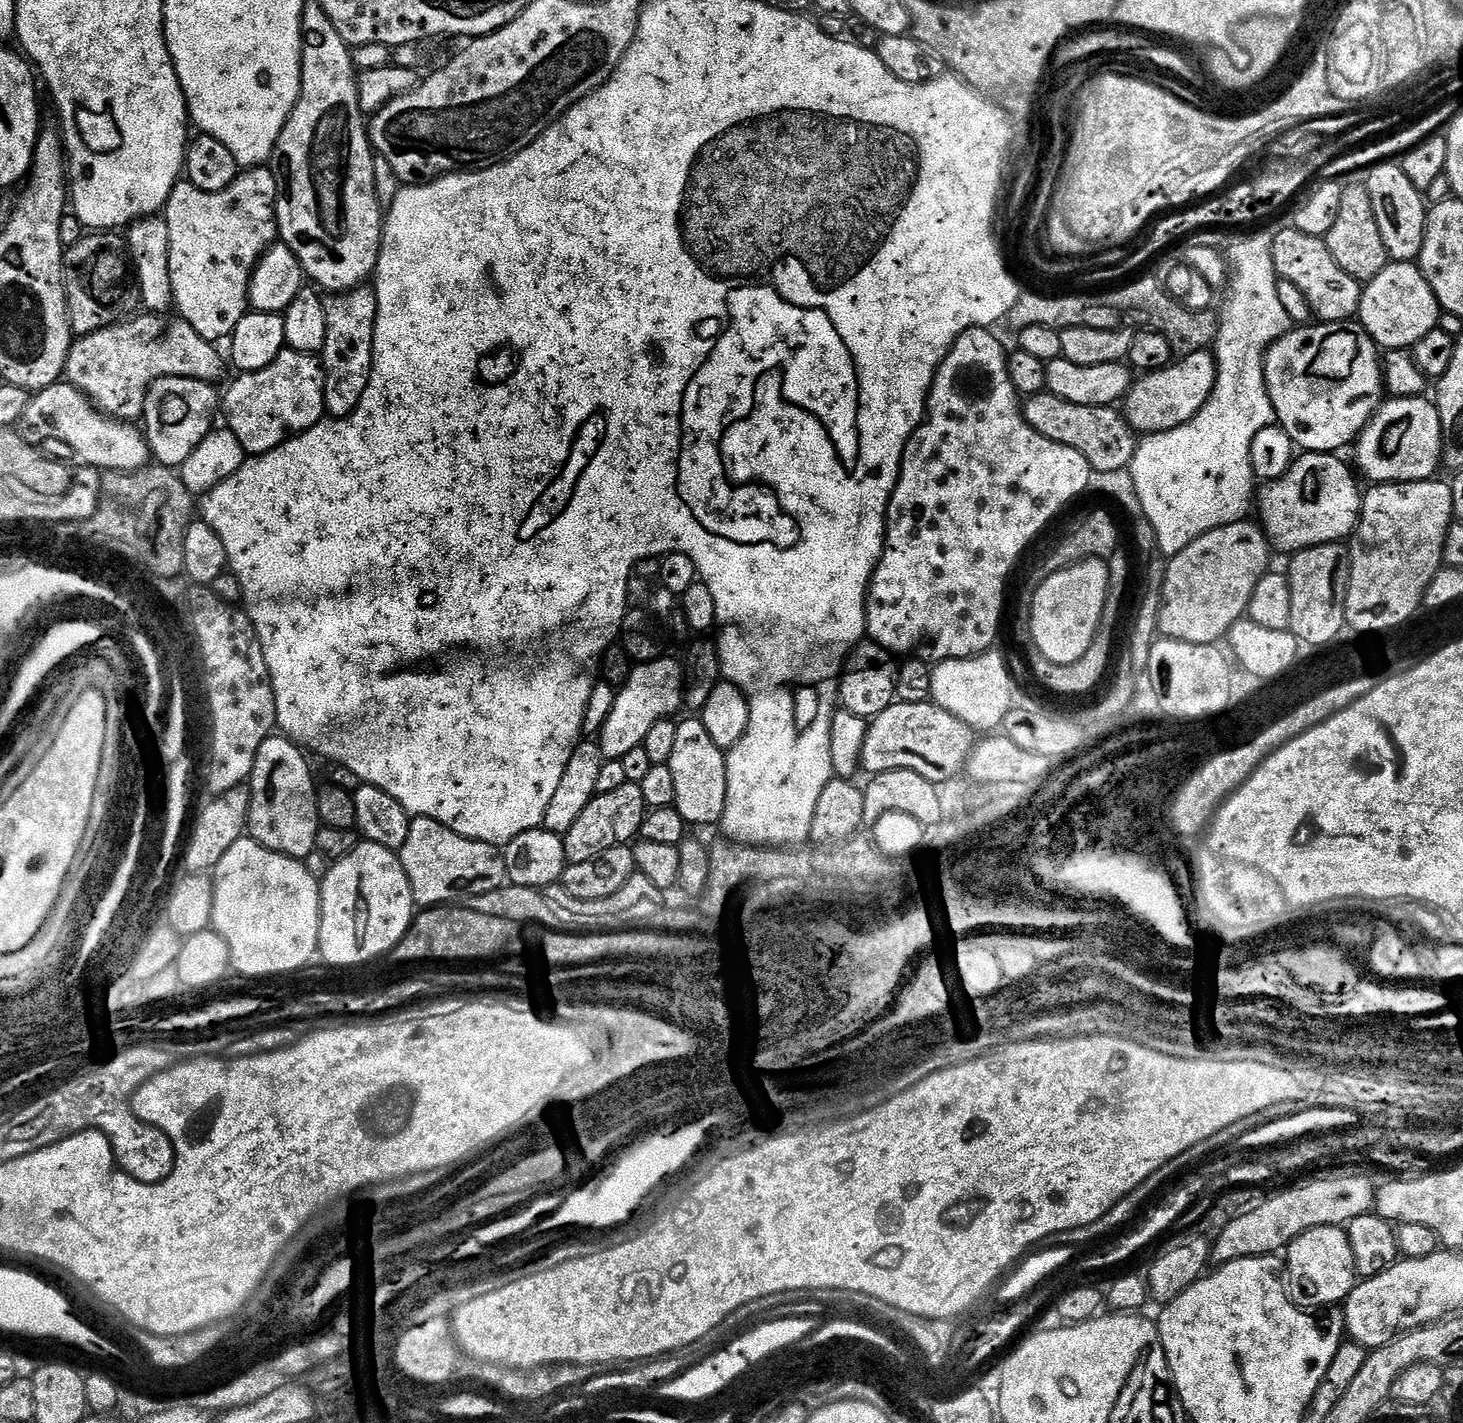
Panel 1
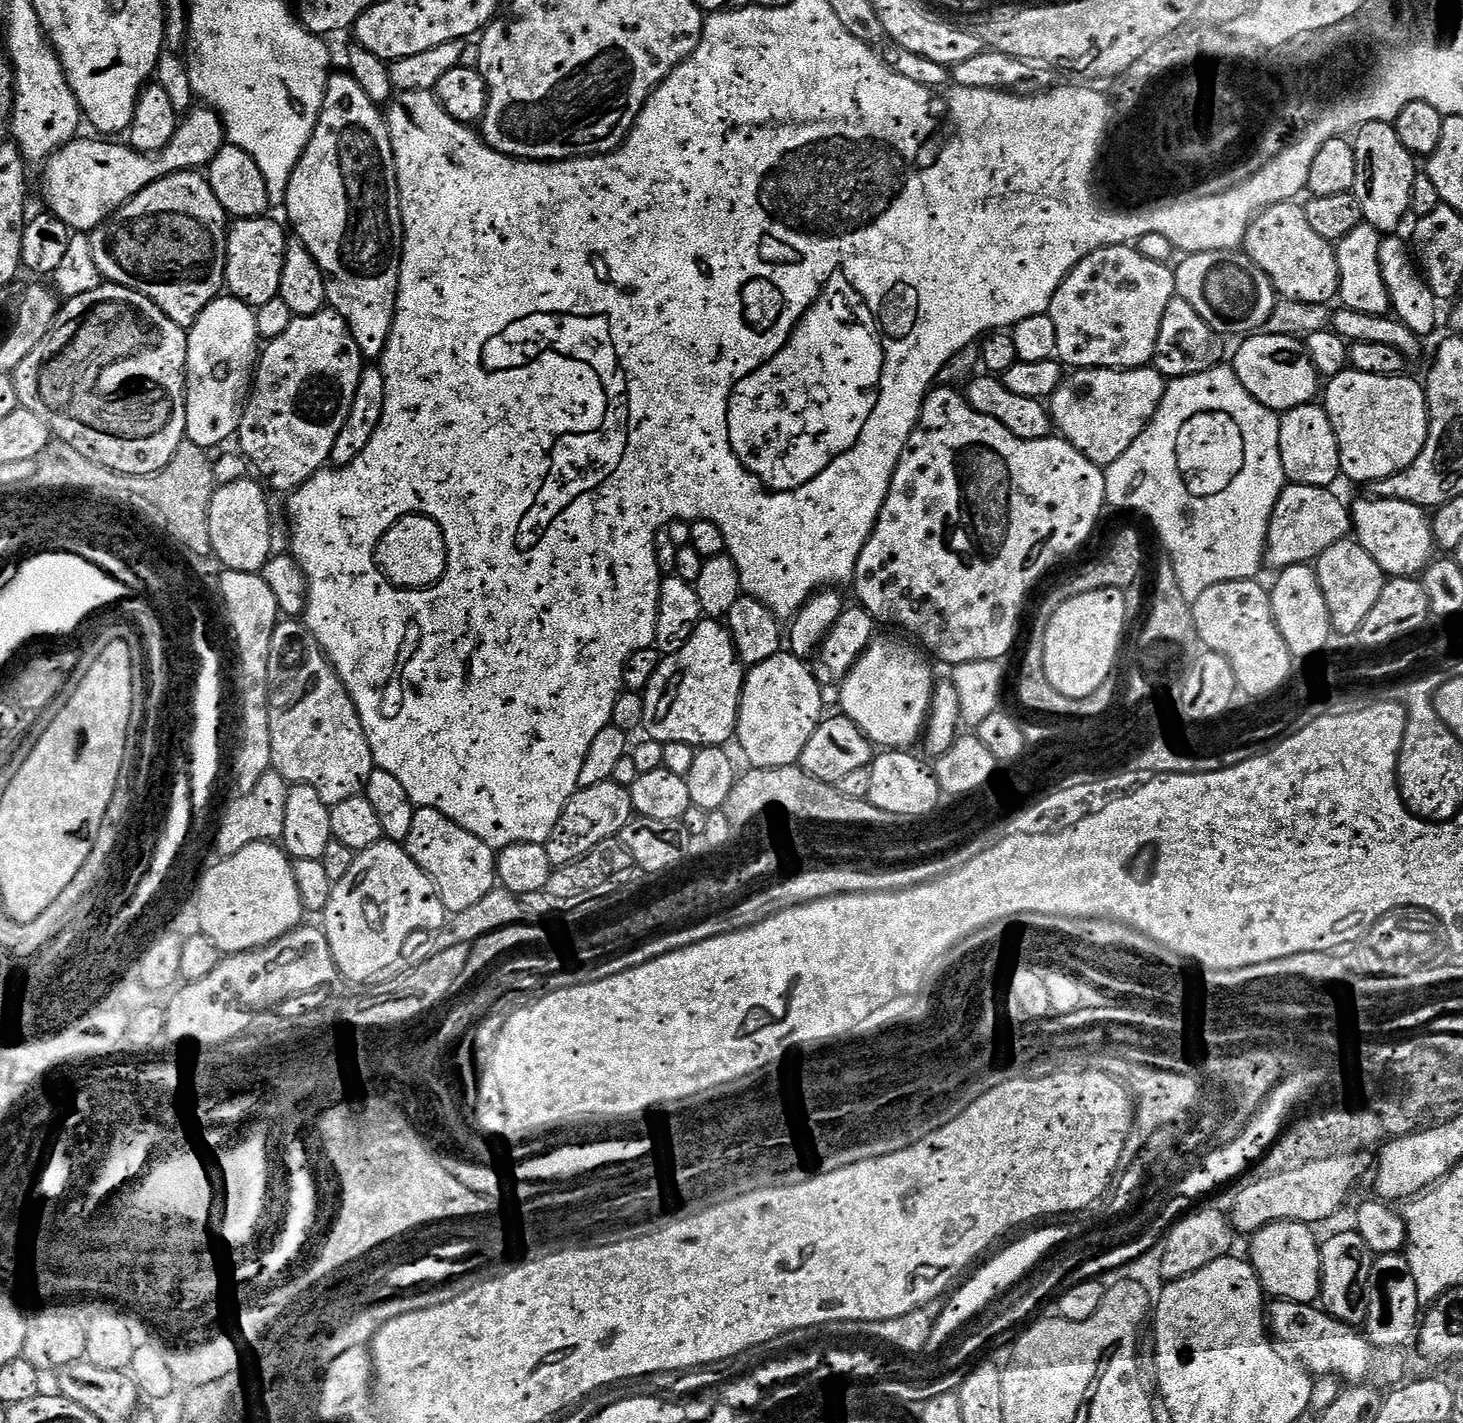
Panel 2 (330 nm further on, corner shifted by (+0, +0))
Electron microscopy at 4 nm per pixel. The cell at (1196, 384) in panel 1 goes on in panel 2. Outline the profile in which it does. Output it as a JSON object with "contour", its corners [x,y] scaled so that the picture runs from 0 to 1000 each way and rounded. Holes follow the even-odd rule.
{"contour":[[[789,257],[781,259],[740,259],[733,261],[718,279],[721,303],[745,325],[757,327],[764,325],[789,294],[796,279],[797,265]]]}

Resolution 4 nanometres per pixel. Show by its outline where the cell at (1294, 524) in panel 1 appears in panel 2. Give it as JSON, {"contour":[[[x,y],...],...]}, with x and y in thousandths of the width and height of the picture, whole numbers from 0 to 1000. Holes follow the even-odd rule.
{"contour":[[[937,351],[923,352],[923,362],[925,379],[930,382],[931,387],[934,387],[934,389],[936,389],[936,392],[939,392],[939,395],[942,395],[942,398],[945,398],[947,405],[967,405],[973,403],[980,391],[977,361],[964,353]]]}

